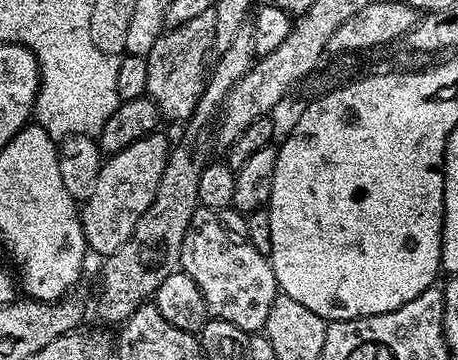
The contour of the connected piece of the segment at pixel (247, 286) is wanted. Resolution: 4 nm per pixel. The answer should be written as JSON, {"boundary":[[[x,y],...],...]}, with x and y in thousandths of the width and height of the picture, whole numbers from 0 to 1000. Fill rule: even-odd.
{"boundary":[[[434,572],[410,625],[410,647],[402,647],[393,742],[428,792],[437,792],[437,814],[445,814],[445,836],[454,847],[461,878],[489,892],[507,892],[539,925],[563,925],[585,892],[585,858],[594,858],[594,836],[609,819],[607,783],[587,717],[570,708],[550,681],[541,658],[535,606],[509,581],[467,586],[461,575]]]}

